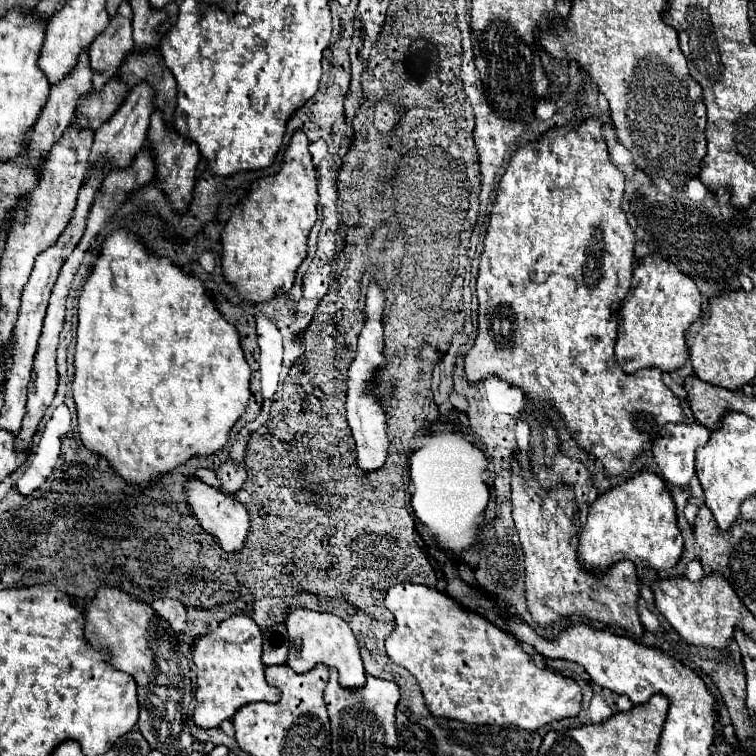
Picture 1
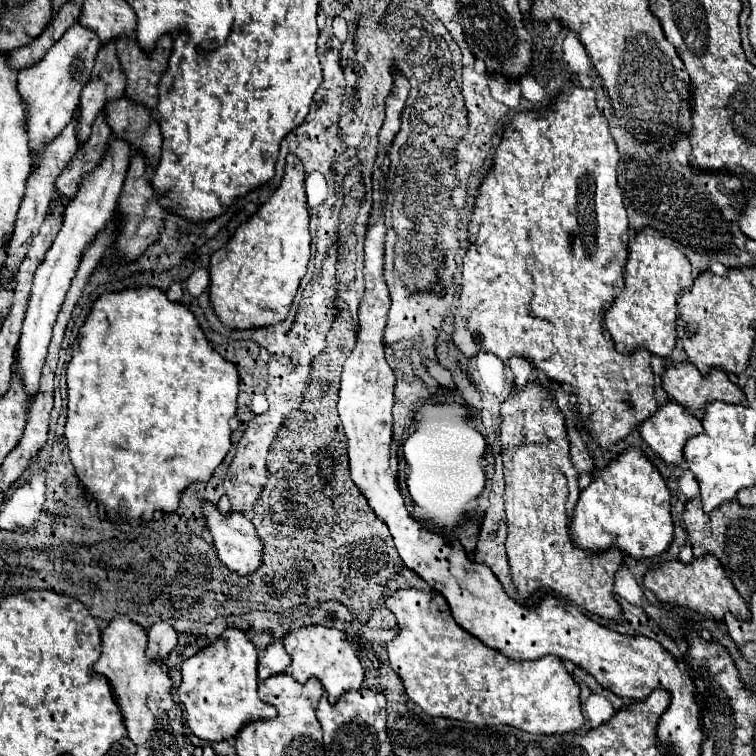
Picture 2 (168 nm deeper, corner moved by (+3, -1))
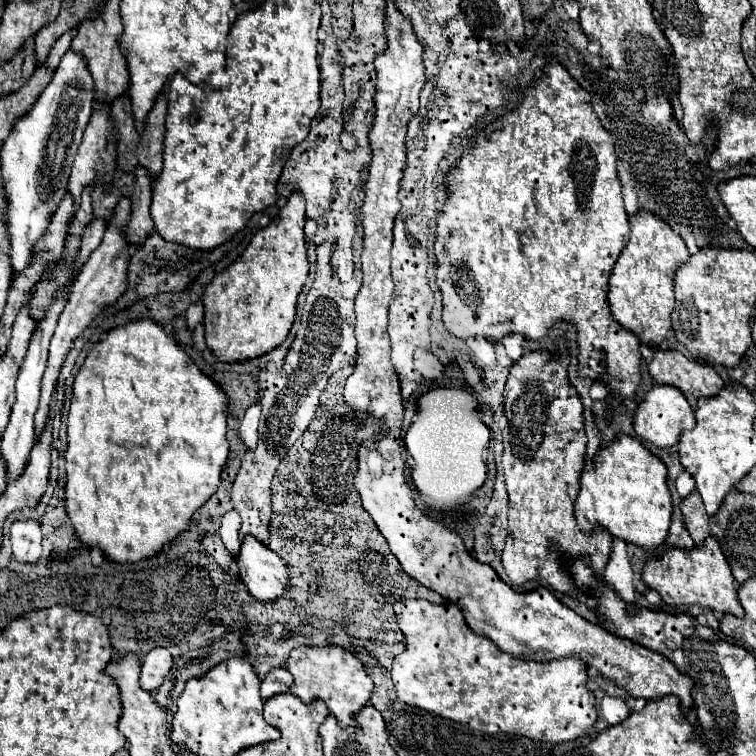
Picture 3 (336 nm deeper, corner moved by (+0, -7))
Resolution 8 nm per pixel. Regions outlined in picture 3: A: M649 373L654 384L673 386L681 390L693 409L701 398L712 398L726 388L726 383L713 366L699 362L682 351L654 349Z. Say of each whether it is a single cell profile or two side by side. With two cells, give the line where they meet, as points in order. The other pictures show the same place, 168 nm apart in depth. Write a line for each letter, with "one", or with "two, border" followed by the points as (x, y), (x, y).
A: one

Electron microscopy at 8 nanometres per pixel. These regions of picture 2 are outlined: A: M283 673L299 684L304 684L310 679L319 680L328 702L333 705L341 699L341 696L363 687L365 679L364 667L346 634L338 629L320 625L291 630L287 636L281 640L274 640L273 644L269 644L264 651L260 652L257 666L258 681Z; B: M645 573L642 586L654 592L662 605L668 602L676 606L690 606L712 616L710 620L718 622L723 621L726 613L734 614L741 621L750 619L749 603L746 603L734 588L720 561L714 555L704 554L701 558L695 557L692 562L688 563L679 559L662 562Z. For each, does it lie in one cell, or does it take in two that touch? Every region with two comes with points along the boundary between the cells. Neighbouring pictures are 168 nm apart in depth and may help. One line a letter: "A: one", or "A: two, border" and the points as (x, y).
A: two, border (281, 640), (283, 648), (290, 659), (290, 663), (284, 669), (284, 672)
B: one

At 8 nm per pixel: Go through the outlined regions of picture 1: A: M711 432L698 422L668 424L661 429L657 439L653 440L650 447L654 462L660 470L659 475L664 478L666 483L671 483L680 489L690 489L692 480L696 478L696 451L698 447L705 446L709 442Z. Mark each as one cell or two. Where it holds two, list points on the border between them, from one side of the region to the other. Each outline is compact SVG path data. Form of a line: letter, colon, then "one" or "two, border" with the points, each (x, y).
A: one

